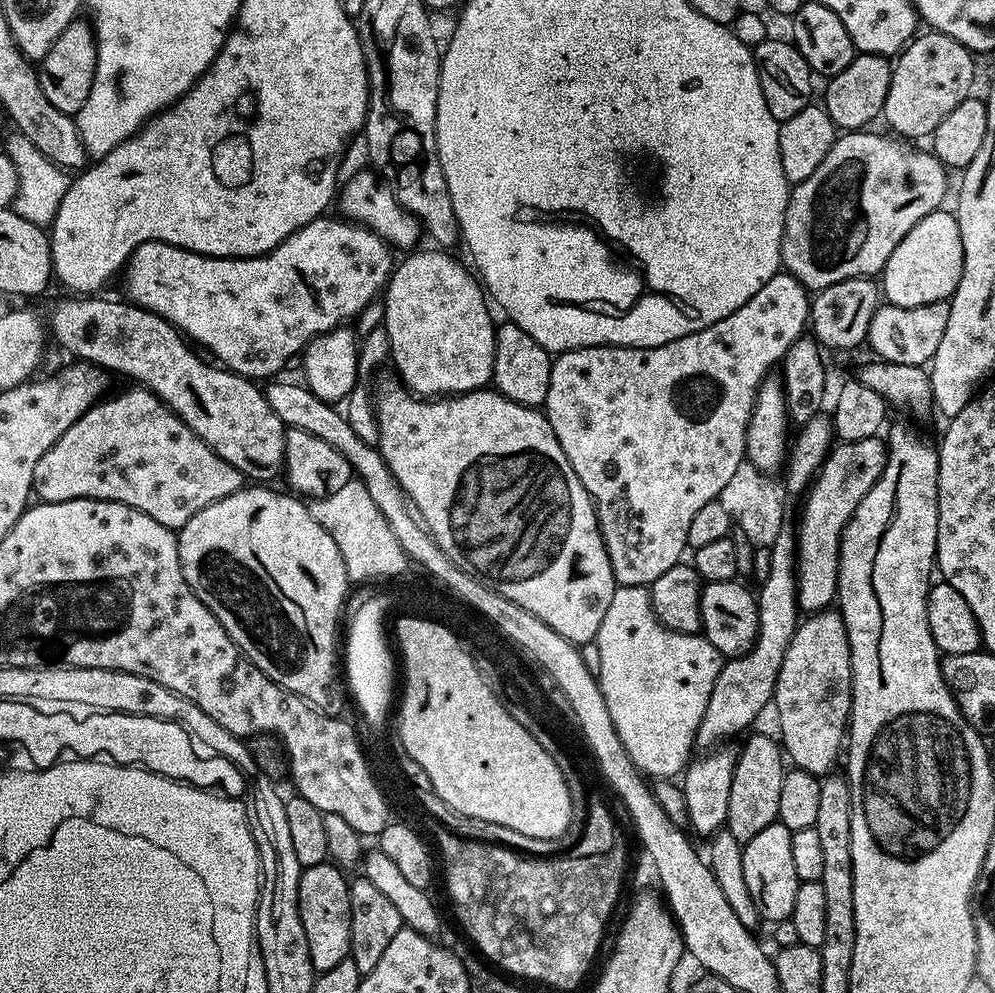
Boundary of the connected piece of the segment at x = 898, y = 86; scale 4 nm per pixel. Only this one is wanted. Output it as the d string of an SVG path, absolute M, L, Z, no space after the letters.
M928 30L925 33L925 36L923 34L917 35L895 57L892 65L890 90L886 94L882 120L885 120L893 128L891 131L900 138L912 138L908 136L931 137L938 122L942 122L942 118L946 118L946 114L950 114L950 110L954 110L954 106L958 106L958 102L969 99L971 92L968 91L971 90L972 79L976 76L976 64L972 61L975 60L973 53L969 52L966 46L962 46L954 38L935 30Z

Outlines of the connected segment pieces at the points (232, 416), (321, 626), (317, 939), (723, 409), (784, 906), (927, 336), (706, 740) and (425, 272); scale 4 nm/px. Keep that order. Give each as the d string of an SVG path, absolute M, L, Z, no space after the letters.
M70 296L60 301L48 317L51 337L75 359L124 374L150 389L218 458L230 462L249 481L272 482L283 473L286 429L282 418L270 410L259 383L215 363L207 364L160 315L126 300L102 297Z
M245 486L234 494L216 500L210 506L198 510L198 514L194 514L194 518L190 518L190 522L186 522L186 526L178 529L176 538L178 558L182 562L182 574L190 586L190 590L194 594L198 594L198 598L212 611L214 618L218 618L218 622L222 622L226 634L236 643L243 659L258 666L258 670L262 670L262 674L269 676L275 684L282 686L287 692L301 696L313 708L326 713L327 716L340 716L343 713L344 696L346 700L346 688L341 677L336 677L336 623L340 620L340 611L344 608L344 599L347 598L348 587L350 587L350 581L346 574L346 562L342 562L342 554L338 554L338 546L334 546L334 538L330 538L330 534L326 534L326 530L312 516L309 505L303 499L297 498L287 491L284 492L275 492L272 486Z
M325 862L303 869L298 882L298 910L302 918L302 930L306 930L306 946L310 946L312 971L317 974L331 970L333 966L338 966L338 962L350 956L350 880L342 873L335 863Z
M786 270L776 273L746 306L738 306L734 314L722 318L722 322L714 322L714 326L706 326L694 334L686 334L674 342L666 342L662 346L653 348L617 348L610 344L598 344L586 348L575 348L569 352L559 353L552 361L550 370L550 390L546 394L542 405L548 417L550 426L570 462L574 466L574 474L582 482L582 486L592 497L596 506L596 520L600 523L600 533L606 546L606 554L610 558L612 573L619 586L650 586L666 570L681 563L683 552L688 548L690 522L698 515L698 510L722 494L738 466L746 460L746 438L748 437L748 423L752 417L752 407L756 401L756 391L765 376L773 371L772 368L781 363L790 350L790 346L799 336L805 335L810 324L810 292L798 278L791 276Z
M777 822L754 834L754 838L743 841L742 870L746 874L746 890L750 890L750 898L758 905L761 921L786 920L794 910L794 898L802 882L794 870L794 857L790 851L792 834L789 828Z
M884 302L877 308L870 322L870 330L866 341L877 357L887 364L902 366L927 365L934 358L938 345L942 342L942 334L946 330L946 321L950 319L950 303L930 302L926 306L894 306Z
M786 520L778 536L769 549L770 571L761 581L756 594L758 606L758 634L756 641L748 652L741 656L725 659L720 665L718 678L714 678L714 690L710 690L710 702L706 702L706 714L696 731L695 747L700 750L711 750L723 745L731 736L739 732L747 733L752 723L760 716L764 707L773 703L778 682L778 670L782 670L782 658L786 646L796 633L800 616L800 607L796 600L795 527Z
M420 251L405 255L408 257L393 267L382 293L382 325L389 335L391 363L396 363L403 387L421 398L483 389L492 379L497 329L488 313L485 289L448 253L451 251Z

